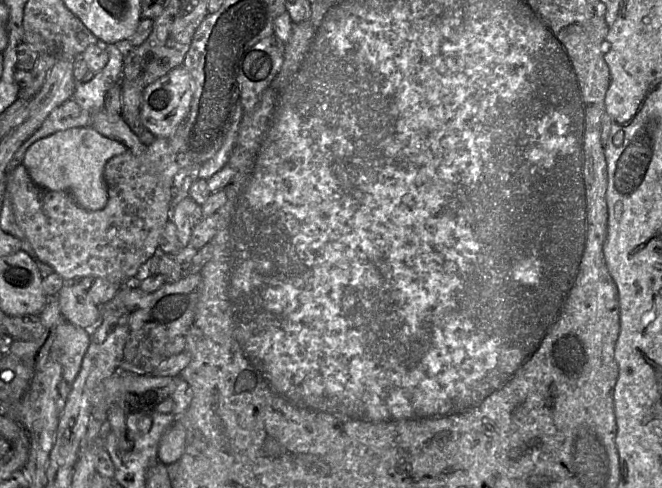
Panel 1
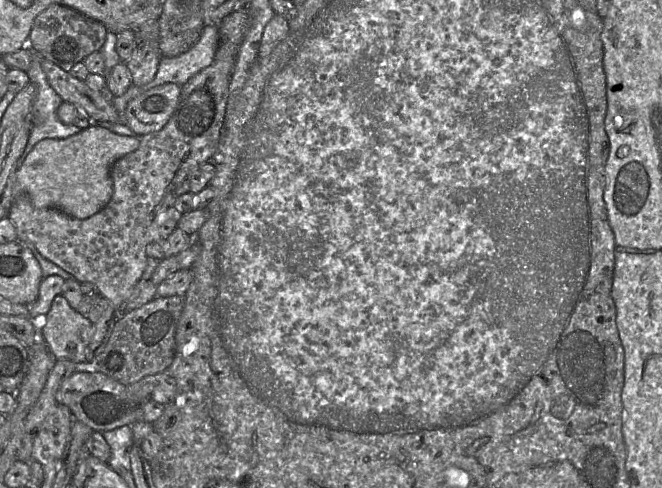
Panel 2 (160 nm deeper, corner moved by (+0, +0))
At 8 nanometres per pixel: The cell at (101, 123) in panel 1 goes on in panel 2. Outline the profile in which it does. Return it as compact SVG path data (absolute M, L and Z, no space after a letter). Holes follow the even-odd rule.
M40 57L40 64L50 86L64 102L81 109L93 123L117 123L118 114L109 95L90 89L85 81L78 80L45 58Z

